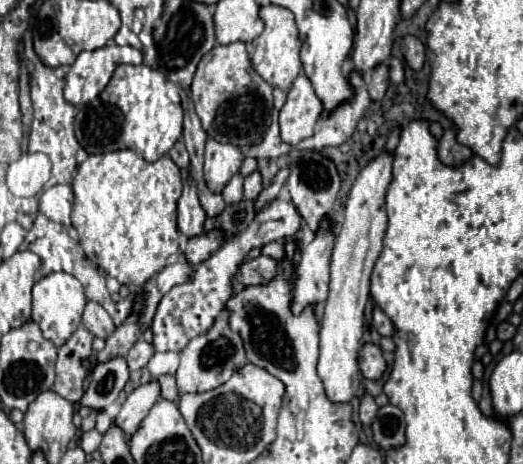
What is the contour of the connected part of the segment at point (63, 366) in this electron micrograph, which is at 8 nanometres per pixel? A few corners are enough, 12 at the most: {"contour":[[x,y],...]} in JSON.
{"contour":[[85,326],[59,348],[53,390],[83,396],[93,336]]}

